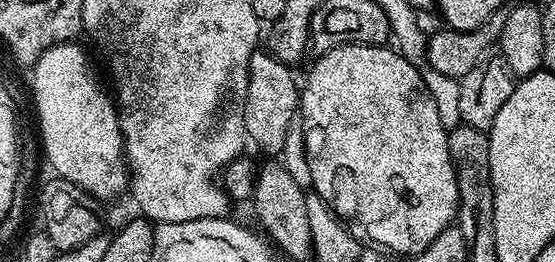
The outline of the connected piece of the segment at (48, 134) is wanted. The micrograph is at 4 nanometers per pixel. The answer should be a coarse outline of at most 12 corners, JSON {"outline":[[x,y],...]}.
{"outline":[[76,42],[31,65],[43,159],[129,191],[118,109]]}

